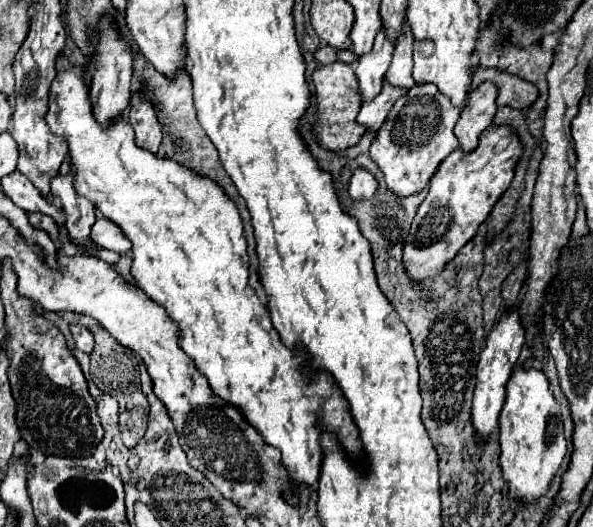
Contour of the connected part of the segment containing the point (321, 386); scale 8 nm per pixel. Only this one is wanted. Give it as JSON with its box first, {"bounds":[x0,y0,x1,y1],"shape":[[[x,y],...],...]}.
{"bounds":[46,18,366,506],"shape":[[[102,18],[98,32],[100,44],[98,58],[94,58],[96,72],[92,74],[90,96],[86,84],[82,82],[82,66],[72,64],[62,54],[58,60],[58,78],[52,84],[50,110],[46,120],[54,134],[62,134],[68,140],[78,194],[94,202],[94,206],[108,220],[116,222],[132,242],[132,276],[138,288],[142,288],[154,302],[162,304],[170,318],[178,324],[181,330],[180,346],[196,362],[198,370],[208,376],[214,396],[238,406],[246,420],[262,434],[264,442],[282,452],[282,464],[288,472],[288,480],[282,484],[282,496],[292,506],[298,506],[300,486],[312,488],[320,478],[322,452],[318,448],[318,436],[322,432],[334,432],[350,460],[362,462],[366,458],[358,428],[348,410],[348,402],[328,372],[310,368],[308,354],[304,350],[292,352],[286,348],[272,322],[264,320],[266,306],[248,284],[246,240],[242,236],[242,222],[236,204],[210,178],[202,178],[174,160],[158,158],[156,154],[136,146],[130,122],[120,118],[124,116],[132,98],[134,58],[128,50],[128,44],[120,38],[114,22]]]}

